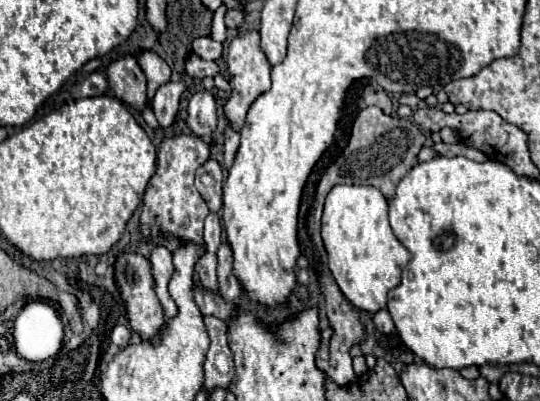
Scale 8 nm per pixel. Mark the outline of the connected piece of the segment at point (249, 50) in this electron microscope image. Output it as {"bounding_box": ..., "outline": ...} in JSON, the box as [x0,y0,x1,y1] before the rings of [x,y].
{"bounding_box":[223,31,271,131],"outline":[[[249,31],[241,37],[235,37],[229,45],[229,55],[227,55],[227,67],[229,67],[229,85],[231,85],[231,95],[225,101],[223,109],[225,109],[225,117],[229,121],[229,125],[235,131],[241,131],[243,123],[245,123],[245,115],[247,109],[251,107],[251,103],[265,93],[271,87],[271,67],[267,63],[267,57],[263,55],[261,47],[259,47],[259,33],[257,31]]]}

